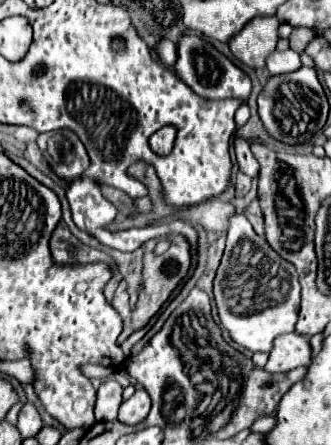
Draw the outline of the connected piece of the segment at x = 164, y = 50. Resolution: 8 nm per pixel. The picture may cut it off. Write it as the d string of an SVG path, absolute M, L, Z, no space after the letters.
M163 39L156 46L156 53L162 64L166 67L172 67L177 58L176 45L167 39Z

